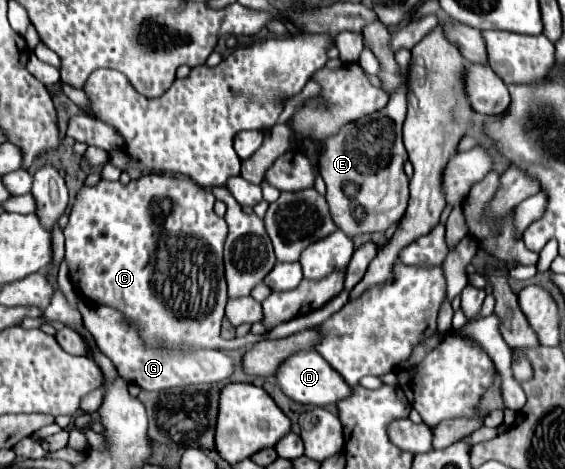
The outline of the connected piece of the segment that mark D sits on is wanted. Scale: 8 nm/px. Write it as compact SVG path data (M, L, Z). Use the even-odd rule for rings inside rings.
M316 350L294 352L280 366L282 368L278 368L278 372L276 372L276 382L278 382L280 390L294 402L326 406L326 404L336 404L338 400L344 400L352 392L352 388L346 382L342 382L342 376L338 376Z

